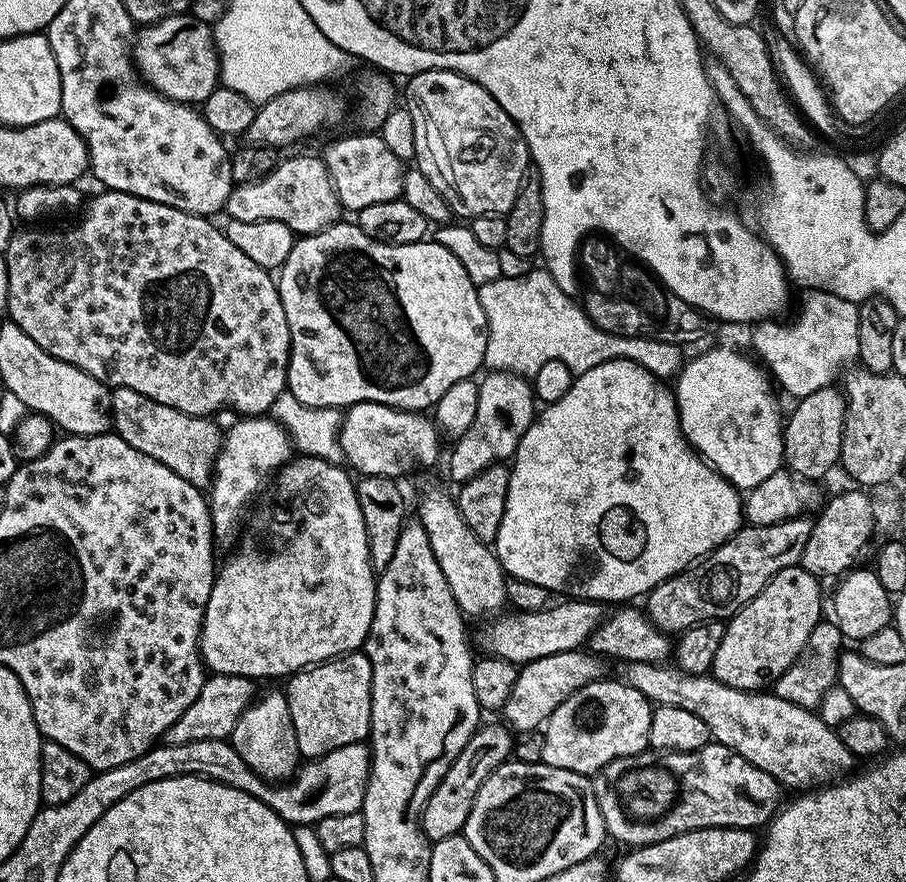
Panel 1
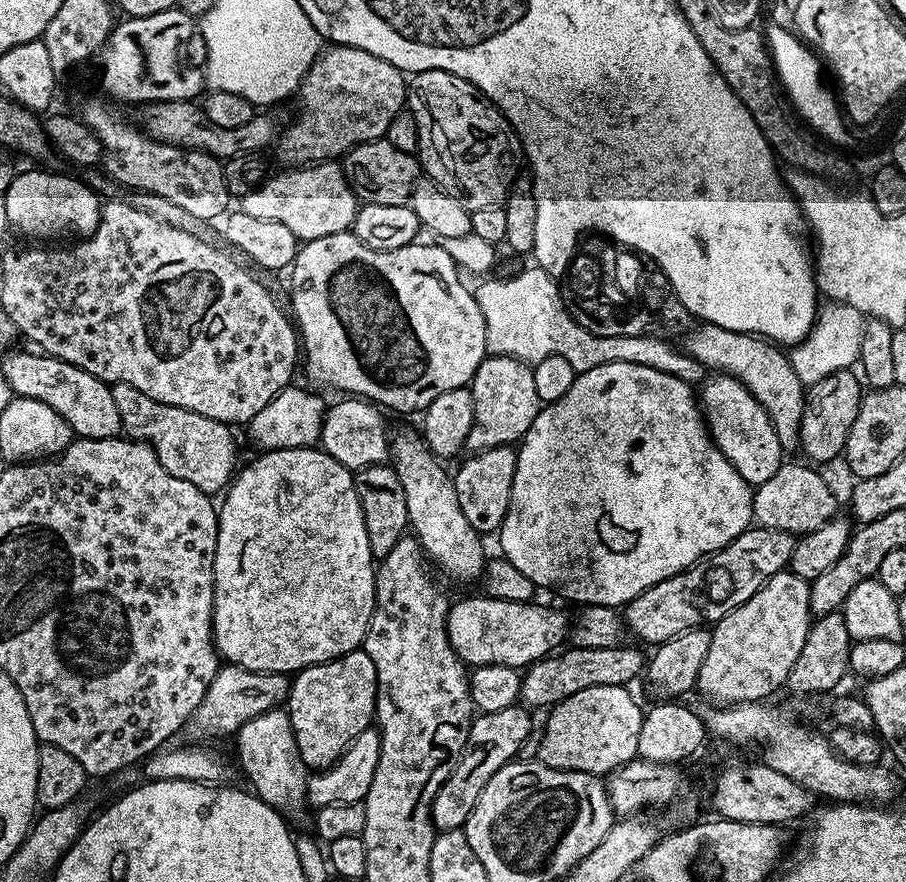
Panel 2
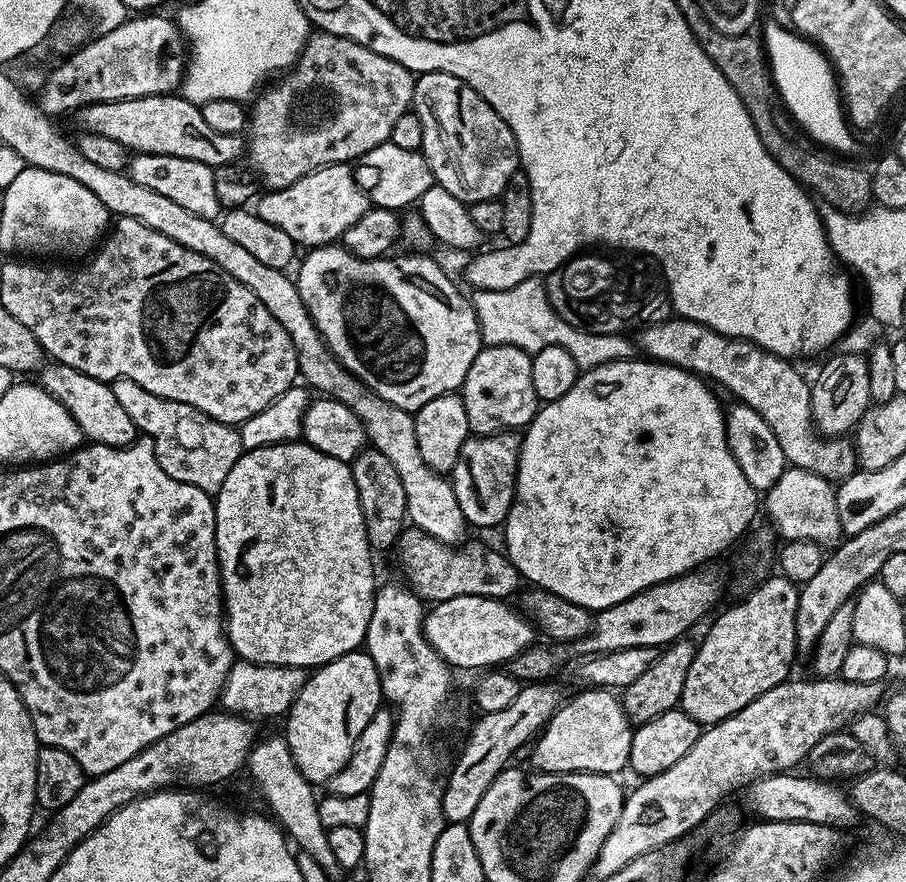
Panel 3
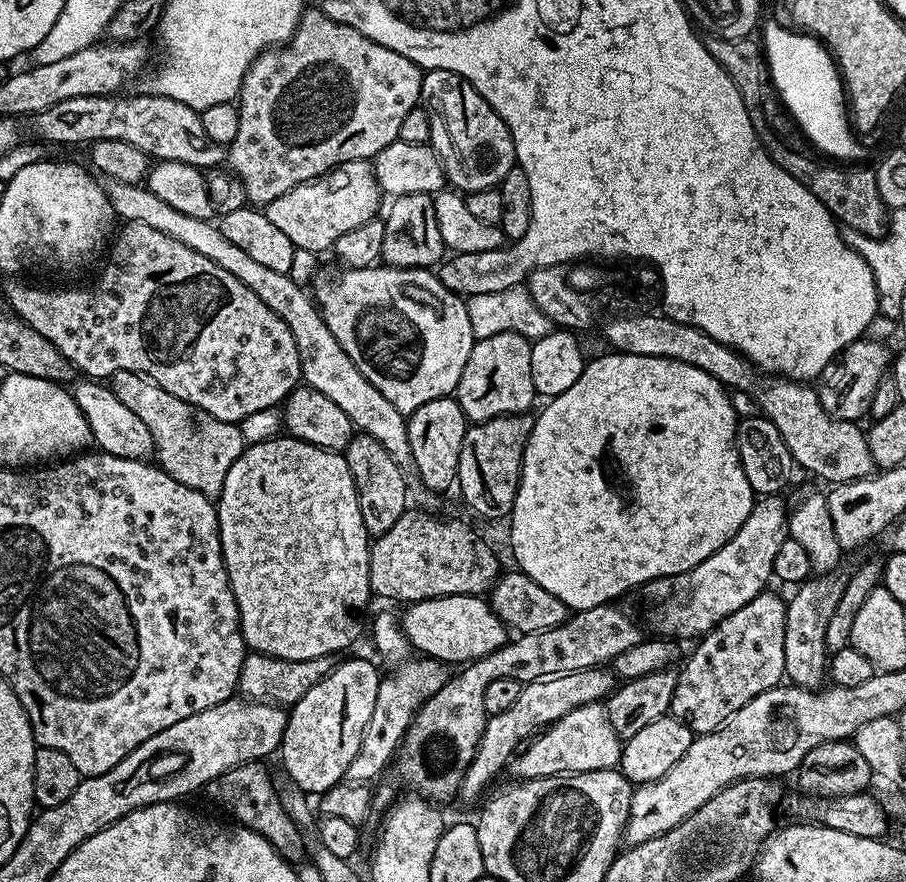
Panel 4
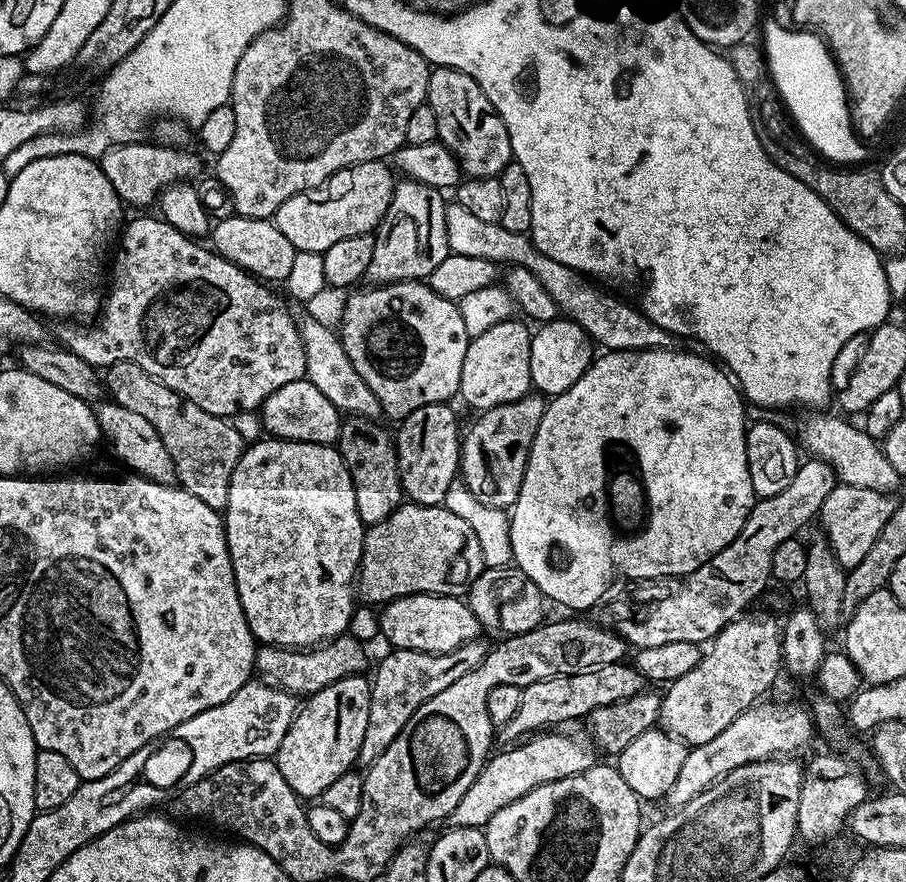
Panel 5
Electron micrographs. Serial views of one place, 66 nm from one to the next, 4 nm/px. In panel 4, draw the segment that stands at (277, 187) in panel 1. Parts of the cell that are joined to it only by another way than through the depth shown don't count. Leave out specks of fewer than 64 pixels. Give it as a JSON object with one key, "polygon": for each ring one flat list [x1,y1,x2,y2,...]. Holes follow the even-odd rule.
{"polygon":[[351,160,339,164,319,180,307,180,305,184,286,190,282,198,266,205,266,215,286,238,298,250,320,252,323,248,331,249,346,230,362,226,377,219,382,201,382,193,376,181,375,167,367,160]]}

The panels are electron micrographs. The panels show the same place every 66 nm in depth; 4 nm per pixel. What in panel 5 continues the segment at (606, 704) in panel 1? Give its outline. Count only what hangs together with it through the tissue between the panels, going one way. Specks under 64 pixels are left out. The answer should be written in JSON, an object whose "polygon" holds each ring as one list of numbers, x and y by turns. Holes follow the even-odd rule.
{"polygon":[[548,730,515,746,505,747,505,752,497,751,489,755,484,761,484,769,474,778,470,790,462,794,462,802,454,806,451,823,458,828,483,828,490,822,490,818,494,818,494,814,498,814,498,810,502,810,502,806,510,806,510,802,530,794,530,790,546,782,558,782,562,778,585,772,597,763,597,749,590,743,587,735,563,736,560,732,563,731]]}

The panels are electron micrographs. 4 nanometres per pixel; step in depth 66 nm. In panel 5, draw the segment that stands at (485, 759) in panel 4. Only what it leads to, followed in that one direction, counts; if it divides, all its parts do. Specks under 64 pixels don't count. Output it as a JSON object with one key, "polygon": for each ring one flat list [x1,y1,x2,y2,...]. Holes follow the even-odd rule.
{"polygon":[[628,662,603,664,597,668,588,668,585,672,578,674,546,678,542,682,525,684,522,703,518,706,514,717,501,725,498,732,499,741,501,738,504,741,502,743,512,744,519,738,527,737,533,730,544,730,549,726,564,726,560,724,566,723,567,720,583,721,599,707,610,706,620,700,628,700,632,695,638,695,645,684,644,677]]}

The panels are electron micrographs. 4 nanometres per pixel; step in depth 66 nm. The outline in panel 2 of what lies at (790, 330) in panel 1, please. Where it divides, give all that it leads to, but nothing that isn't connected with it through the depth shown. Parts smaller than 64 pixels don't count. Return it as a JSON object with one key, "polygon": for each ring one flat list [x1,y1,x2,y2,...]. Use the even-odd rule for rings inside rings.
{"polygon":[[828,302,817,311,816,323,812,331,788,352,789,364,798,376,800,384,809,388,822,378,834,372,855,367,860,360,863,333,866,331,866,317,860,310,849,304]]}

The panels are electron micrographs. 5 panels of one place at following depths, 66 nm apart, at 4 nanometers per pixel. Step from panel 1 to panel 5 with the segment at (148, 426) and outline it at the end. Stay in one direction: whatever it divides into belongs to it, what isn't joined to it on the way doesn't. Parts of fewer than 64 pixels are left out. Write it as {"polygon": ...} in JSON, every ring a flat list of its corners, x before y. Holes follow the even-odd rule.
{"polygon":[[129,360,114,362,106,369,106,388,115,403,126,406,126,410,134,410,134,414,142,414,154,430,158,430,158,438,162,438,162,446,170,450,170,458,174,458,176,479,179,487,185,488,194,498,202,498,206,506,223,510,228,505,230,494,230,478,234,474,234,466,238,466,246,441,234,430,234,426,223,416,206,414,202,406,190,402,185,396,179,396,163,382,156,380,142,366]]}

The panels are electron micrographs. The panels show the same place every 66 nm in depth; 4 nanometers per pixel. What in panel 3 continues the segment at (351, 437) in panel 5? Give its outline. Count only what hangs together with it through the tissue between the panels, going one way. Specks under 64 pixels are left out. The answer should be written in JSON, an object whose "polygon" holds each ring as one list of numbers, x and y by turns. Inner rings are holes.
{"polygon":[[368,446,351,461,354,486,358,490,358,502,362,506,366,538,377,553,395,549,400,543,400,533,405,531,406,517,406,490,402,490,402,478,398,478,398,470,390,463,390,458,376,448]]}

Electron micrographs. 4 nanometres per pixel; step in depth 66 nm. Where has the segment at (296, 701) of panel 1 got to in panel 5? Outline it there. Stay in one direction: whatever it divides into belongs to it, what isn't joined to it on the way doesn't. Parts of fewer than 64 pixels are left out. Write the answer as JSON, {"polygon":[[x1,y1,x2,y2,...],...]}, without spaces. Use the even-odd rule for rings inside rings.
{"polygon":[[367,675,347,676,318,690,299,705,290,730,286,730,286,738,282,738,274,757,278,770,282,770,282,778,286,778,290,790,294,790,297,796,323,797,326,786,330,786,334,778,346,774,359,761,362,738,366,734,366,722,370,718,371,693,372,686]]}

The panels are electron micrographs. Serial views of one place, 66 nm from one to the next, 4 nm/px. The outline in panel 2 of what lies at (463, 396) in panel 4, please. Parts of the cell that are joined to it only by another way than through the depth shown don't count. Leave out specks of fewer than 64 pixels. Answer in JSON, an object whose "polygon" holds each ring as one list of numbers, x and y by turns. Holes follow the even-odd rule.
{"polygon":[[489,355,473,374,470,387,474,402,474,422,468,435,469,449,502,448,524,439,542,407,529,365,513,356]]}

